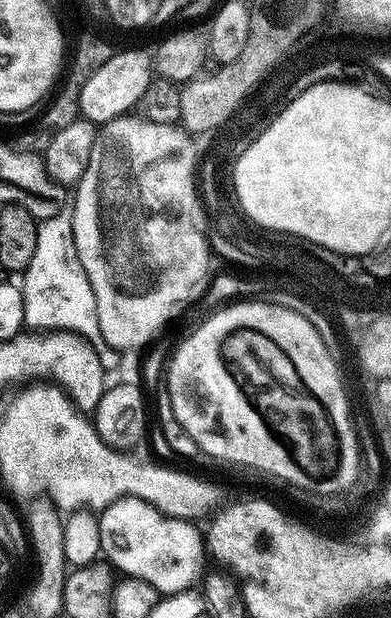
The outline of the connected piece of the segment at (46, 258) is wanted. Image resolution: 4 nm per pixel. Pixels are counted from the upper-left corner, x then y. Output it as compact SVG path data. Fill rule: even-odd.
M63 211L41 222L36 235L36 255L26 272L21 274L20 288L26 311L26 325L34 331L78 333L100 355L100 363L107 371L122 365L123 354L104 339L96 307L96 295L88 275L80 263L74 242L74 214Z

